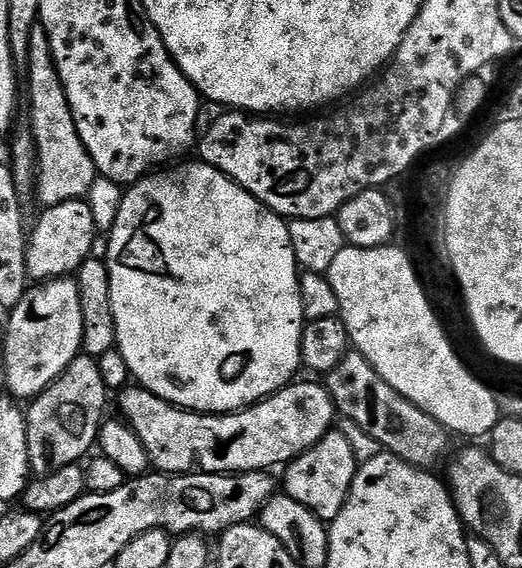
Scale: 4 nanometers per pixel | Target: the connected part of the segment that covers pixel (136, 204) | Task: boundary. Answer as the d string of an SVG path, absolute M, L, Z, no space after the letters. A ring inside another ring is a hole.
M195 161L195 163L182 163L167 166L165 169L155 170L153 173L147 173L142 176L136 183L129 184L125 188L120 207L116 213L116 221L112 225L112 229L108 232L110 239L106 243L106 255L104 254L104 262L108 269L108 277L110 278L110 300L112 301L112 317L114 318L114 328L116 329L116 349L120 353L120 357L124 357L125 363L130 370L131 380L137 386L142 387L146 391L151 391L156 397L160 397L164 401L173 403L175 407L183 408L187 411L197 411L199 413L209 413L211 415L225 415L232 411L241 411L251 407L252 404L258 403L261 399L266 399L270 395L275 395L280 388L286 386L295 378L294 375L302 365L301 357L301 335L304 326L302 318L302 306L300 305L300 285L298 277L300 274L299 263L294 256L292 241L289 239L289 222L283 219L274 211L269 211L264 204L256 197L252 197L252 193L244 190L240 184L233 183L232 180L224 173L220 173L214 167L210 167L207 163Z

